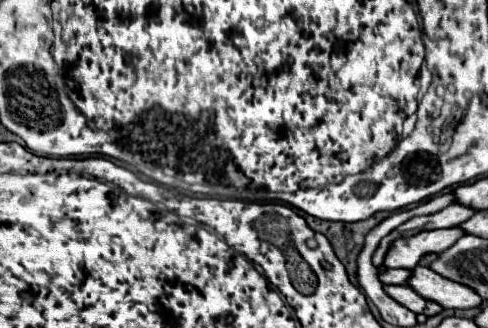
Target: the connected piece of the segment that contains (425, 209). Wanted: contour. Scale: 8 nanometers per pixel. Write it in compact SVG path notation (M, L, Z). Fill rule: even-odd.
M455 193L435 195L435 197L431 197L429 201L425 201L425 203L417 205L417 207L413 207L413 217L417 217L417 215L433 215L433 213L445 209L445 207L451 205L451 203L455 203Z

